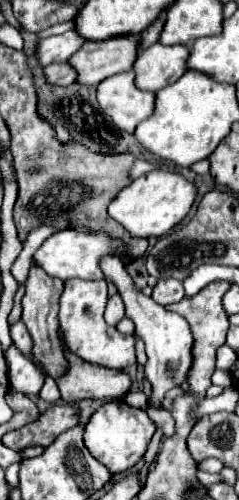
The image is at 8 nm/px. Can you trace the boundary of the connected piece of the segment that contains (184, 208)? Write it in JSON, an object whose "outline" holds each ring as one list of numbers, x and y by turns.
{"outline":[[152,170,136,178,130,186,126,186,116,196,116,202,108,206,108,214,116,222,120,222,132,236,142,236,142,238,164,236,188,216,196,196,198,196,198,188,184,176,176,172]]}

